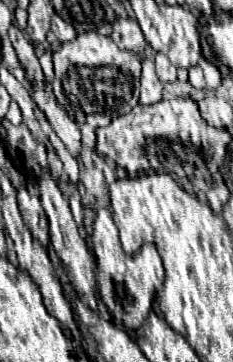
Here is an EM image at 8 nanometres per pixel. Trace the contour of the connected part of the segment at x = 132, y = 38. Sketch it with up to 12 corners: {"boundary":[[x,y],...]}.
{"boundary":[[120,18],[122,48],[144,52],[146,40],[134,18]]}

